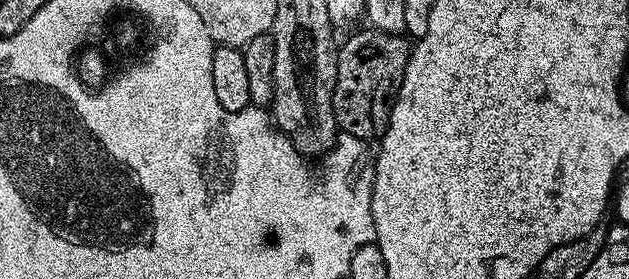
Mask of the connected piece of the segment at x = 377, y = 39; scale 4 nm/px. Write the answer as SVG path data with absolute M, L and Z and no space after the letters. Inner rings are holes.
M369 26L363 28L363 32L351 31L351 36L343 44L341 41L338 48L332 106L342 132L367 142L378 142L390 121L392 106L406 73L412 44L405 35L396 32L381 32L378 28Z

